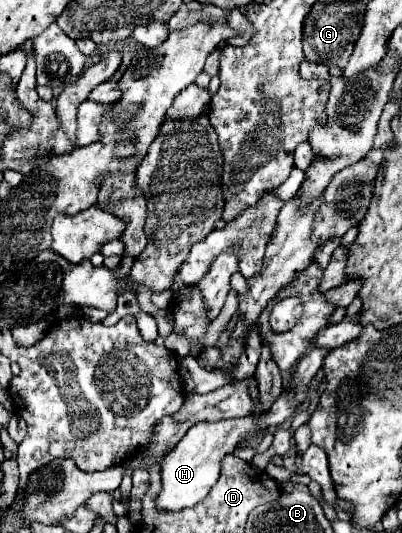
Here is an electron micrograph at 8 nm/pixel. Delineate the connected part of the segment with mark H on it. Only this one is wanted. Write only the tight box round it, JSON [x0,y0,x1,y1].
[157,348,329,510]

